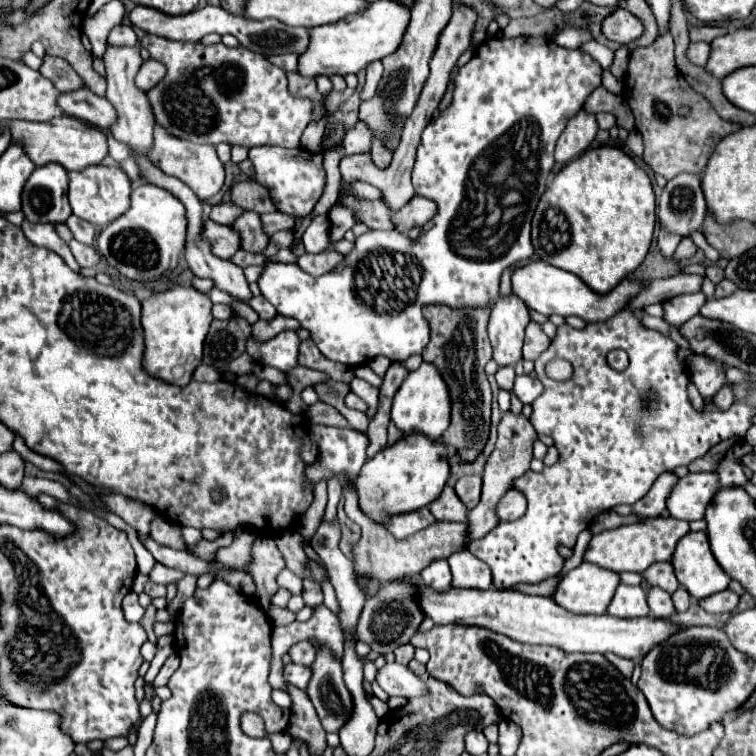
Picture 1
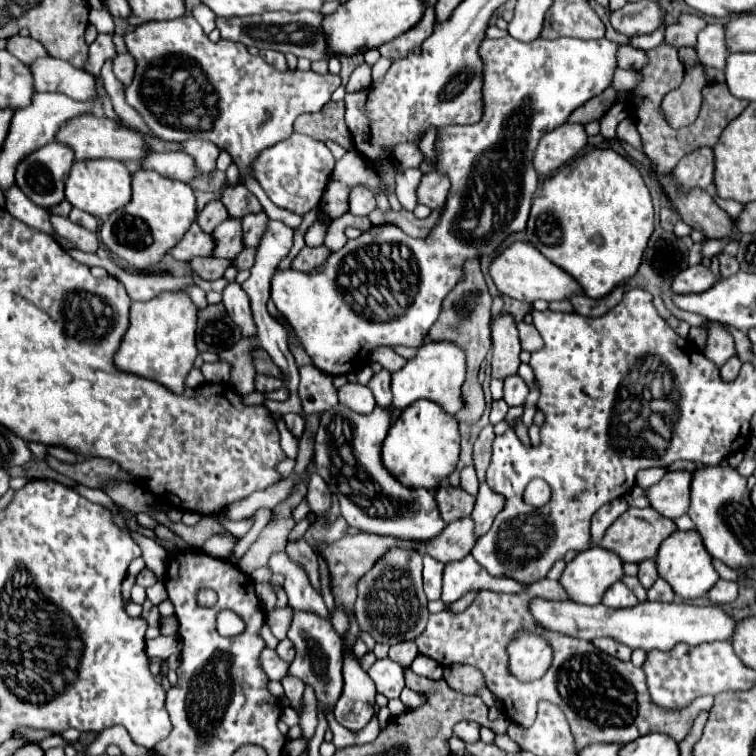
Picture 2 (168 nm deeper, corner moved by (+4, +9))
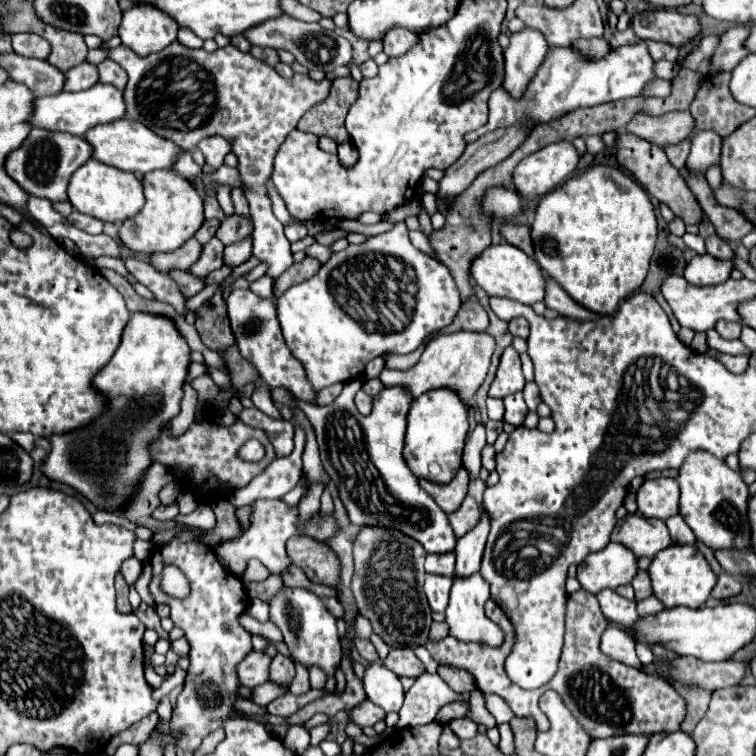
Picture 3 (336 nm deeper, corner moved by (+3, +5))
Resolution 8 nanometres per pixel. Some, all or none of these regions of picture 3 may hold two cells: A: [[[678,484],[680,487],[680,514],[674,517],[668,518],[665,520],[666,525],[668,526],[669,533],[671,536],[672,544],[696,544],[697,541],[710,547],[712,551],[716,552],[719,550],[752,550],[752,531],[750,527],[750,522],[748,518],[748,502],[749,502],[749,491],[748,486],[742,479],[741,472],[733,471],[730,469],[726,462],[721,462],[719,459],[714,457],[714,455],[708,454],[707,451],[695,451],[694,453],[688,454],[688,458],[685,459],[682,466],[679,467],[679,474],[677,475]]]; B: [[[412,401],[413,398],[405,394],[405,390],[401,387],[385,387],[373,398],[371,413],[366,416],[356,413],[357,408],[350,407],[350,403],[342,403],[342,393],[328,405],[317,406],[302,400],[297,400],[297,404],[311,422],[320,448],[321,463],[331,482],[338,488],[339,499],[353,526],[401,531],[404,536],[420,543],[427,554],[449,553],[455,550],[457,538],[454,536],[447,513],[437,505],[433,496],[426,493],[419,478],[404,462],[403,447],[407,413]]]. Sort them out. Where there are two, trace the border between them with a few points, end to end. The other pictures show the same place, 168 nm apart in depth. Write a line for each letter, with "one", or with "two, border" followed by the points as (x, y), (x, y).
A: two, border (679, 515), (689, 527), (697, 540)
B: one

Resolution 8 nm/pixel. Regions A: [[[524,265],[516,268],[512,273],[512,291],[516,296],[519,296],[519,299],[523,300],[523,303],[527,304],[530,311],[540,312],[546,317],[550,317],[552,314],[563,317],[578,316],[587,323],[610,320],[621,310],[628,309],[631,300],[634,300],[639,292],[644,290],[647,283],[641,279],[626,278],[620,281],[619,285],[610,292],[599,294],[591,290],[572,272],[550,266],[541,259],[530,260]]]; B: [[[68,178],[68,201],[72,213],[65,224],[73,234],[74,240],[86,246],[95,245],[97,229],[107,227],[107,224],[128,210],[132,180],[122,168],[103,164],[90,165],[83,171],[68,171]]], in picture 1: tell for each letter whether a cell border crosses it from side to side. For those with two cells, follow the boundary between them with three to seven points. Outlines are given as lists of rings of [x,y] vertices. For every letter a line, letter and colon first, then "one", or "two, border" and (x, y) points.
A: one
B: two, border (71, 213), (89, 221), (97, 228)

